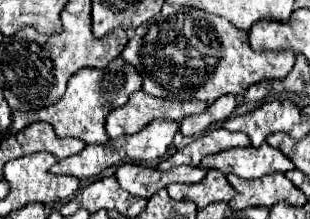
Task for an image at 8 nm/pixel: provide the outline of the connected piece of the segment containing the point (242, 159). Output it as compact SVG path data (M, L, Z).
M264 142L262 146L254 148L228 148L218 154L210 154L202 158L202 164L206 168L216 168L224 174L236 174L240 178L260 178L270 172L288 172L294 168L294 164L274 146Z

